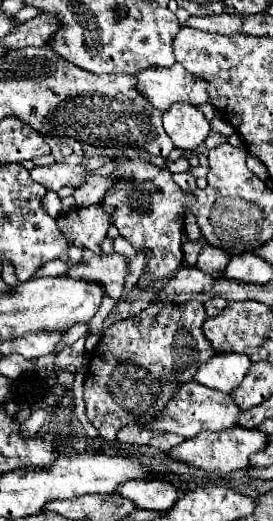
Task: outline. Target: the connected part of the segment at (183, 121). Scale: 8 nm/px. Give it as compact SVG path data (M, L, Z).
M175 103L163 113L163 129L179 149L195 151L209 135L209 121L189 103Z

